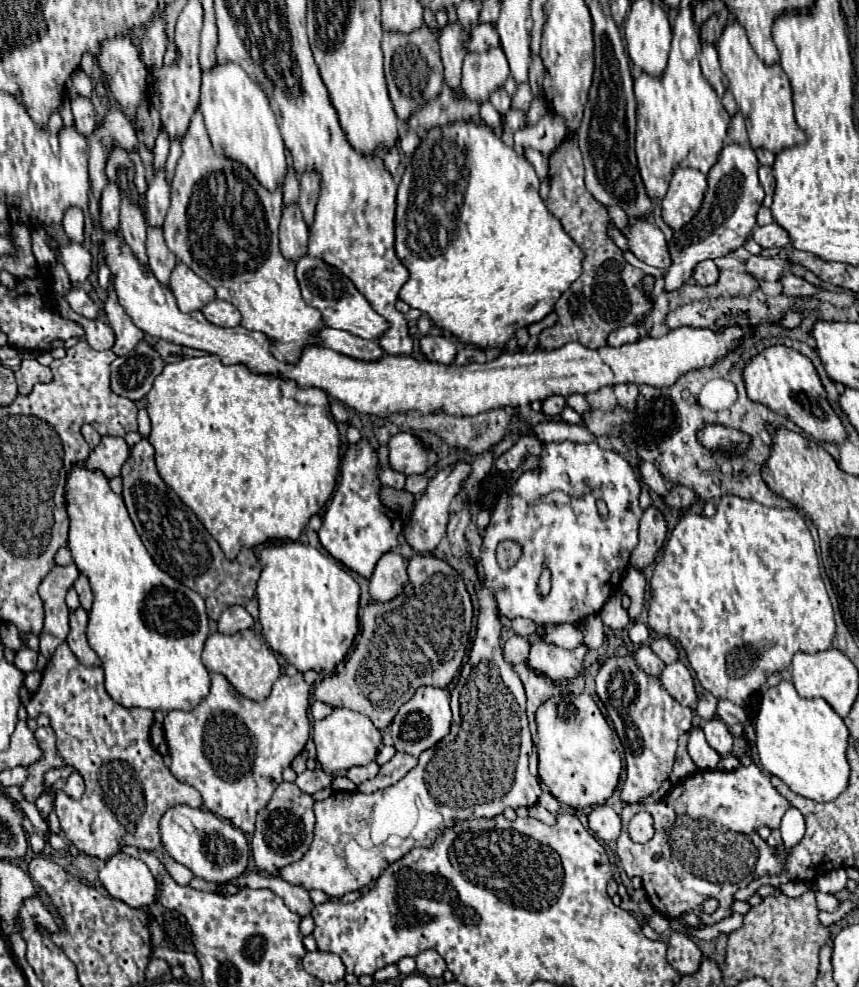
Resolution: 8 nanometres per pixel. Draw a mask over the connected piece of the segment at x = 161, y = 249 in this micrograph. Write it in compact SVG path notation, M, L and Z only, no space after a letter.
M148 228L146 250L148 250L148 258L150 258L150 262L148 262L150 270L154 272L154 276L158 278L160 284L168 286L170 272L176 266L176 256L168 250L164 236L162 236L162 228Z

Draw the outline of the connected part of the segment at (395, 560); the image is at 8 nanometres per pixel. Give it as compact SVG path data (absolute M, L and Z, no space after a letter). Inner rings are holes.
M386 552L378 564L376 570L370 578L370 596L376 602L390 602L394 596L402 594L404 586L408 582L406 574L406 564L404 558L398 552Z

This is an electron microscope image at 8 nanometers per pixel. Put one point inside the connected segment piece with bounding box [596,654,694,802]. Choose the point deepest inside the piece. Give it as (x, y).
(648, 720)

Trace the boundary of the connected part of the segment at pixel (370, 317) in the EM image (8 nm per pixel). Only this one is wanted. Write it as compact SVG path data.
M302 256L300 260L296 260L296 280L300 284L304 302L320 310L322 322L326 326L346 330L360 338L380 338L380 334L388 328L388 322L374 312L370 302L356 290L356 286L324 260L310 256Z

